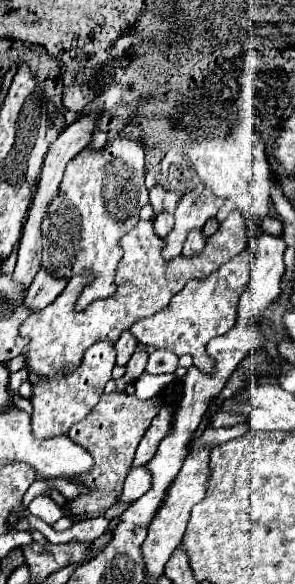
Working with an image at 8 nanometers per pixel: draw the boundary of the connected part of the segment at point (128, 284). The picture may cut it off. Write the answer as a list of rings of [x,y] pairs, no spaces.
[[[234,210],[228,214],[228,218],[220,224],[220,230],[212,234],[204,246],[204,250],[192,258],[178,256],[172,262],[162,258],[164,240],[154,234],[154,222],[152,220],[140,220],[122,240],[120,248],[124,250],[124,258],[118,266],[116,274],[116,294],[106,300],[96,300],[88,304],[82,312],[74,310],[74,304],[84,290],[86,284],[94,280],[90,272],[82,272],[74,276],[66,290],[56,298],[56,302],[48,304],[44,310],[32,312],[24,324],[20,326],[20,334],[30,338],[28,350],[24,350],[28,366],[38,376],[52,376],[56,370],[72,372],[82,362],[82,354],[92,342],[110,340],[116,342],[124,330],[130,330],[134,322],[140,318],[152,316],[158,310],[166,308],[174,294],[178,294],[186,282],[190,280],[202,280],[210,276],[214,270],[218,270],[224,262],[228,262],[232,256],[240,254],[246,248],[248,242],[248,222],[242,218],[240,210]]]

